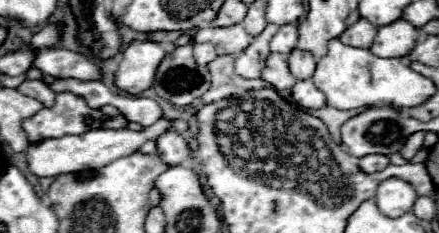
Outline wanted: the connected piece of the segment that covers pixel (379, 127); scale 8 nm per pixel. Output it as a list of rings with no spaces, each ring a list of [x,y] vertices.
[[[383,106],[383,108],[367,108],[365,112],[349,118],[343,126],[341,126],[341,142],[347,146],[351,156],[367,156],[367,154],[385,154],[391,156],[395,152],[399,152],[405,144],[405,140],[423,130],[423,122],[413,120],[413,118],[403,118],[395,108],[391,106]]]

